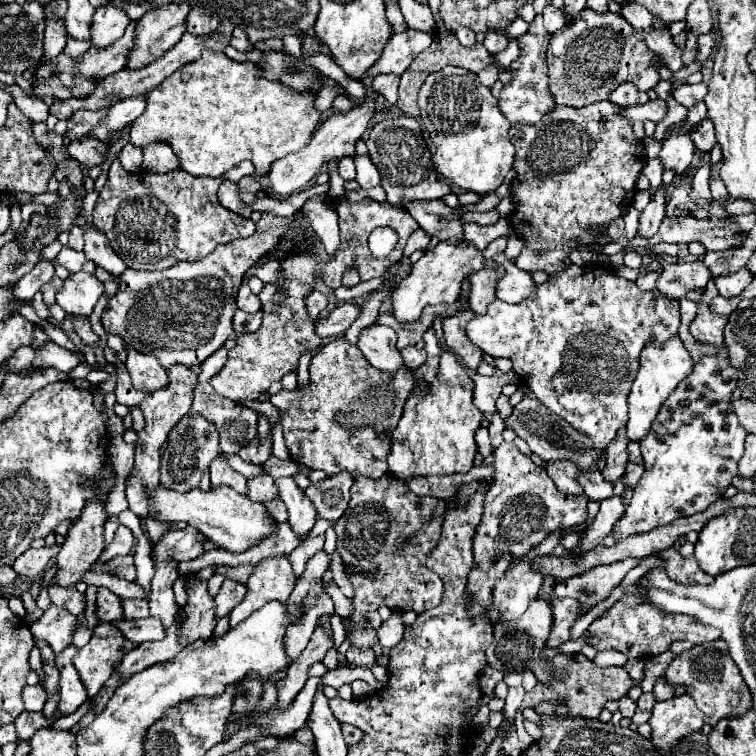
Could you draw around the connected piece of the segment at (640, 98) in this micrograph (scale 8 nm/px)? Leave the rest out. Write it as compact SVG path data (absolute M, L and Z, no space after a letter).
M623 83L623 85L619 85L619 87L611 93L609 99L611 99L613 103L621 105L621 107L633 107L633 105L643 105L643 103L647 103L647 101L649 101L649 95L643 93L643 91L637 91L637 87L631 85L631 83Z

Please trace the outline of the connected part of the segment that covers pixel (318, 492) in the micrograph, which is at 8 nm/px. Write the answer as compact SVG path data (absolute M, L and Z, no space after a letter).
M339 471L337 475L309 485L303 493L315 505L315 511L321 519L337 521L347 509L351 483L351 475L347 475L347 471Z

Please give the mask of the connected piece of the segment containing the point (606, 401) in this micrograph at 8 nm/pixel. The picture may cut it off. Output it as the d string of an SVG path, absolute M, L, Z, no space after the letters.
M569 265L553 275L549 275L549 281L541 283L535 287L535 291L531 293L531 297L523 299L521 303L517 305L509 305L505 301L499 301L495 299L489 309L487 309L487 315L475 315L471 319L471 323L467 325L467 335L469 339L479 345L483 349L483 353L491 355L491 357L507 357L513 361L513 371L519 375L519 377L525 377L525 385L535 393L535 397L539 397L539 401L543 405L547 405L553 413L557 413L559 417L563 417L571 427L575 427L579 433L583 435L589 435L595 443L595 447L599 449L607 449L607 445L615 439L617 431L621 427L627 425L627 395L629 395L629 389L631 389L631 383L637 375L637 367L639 367L639 355L641 355L641 349L645 347L645 343L649 343L653 337L659 337L659 341L667 341L671 335L677 335L679 331L679 301L673 299L673 297L667 297L663 295L661 291L653 289L653 291L641 291L635 283L623 279L615 269L611 267L605 267L605 265Z

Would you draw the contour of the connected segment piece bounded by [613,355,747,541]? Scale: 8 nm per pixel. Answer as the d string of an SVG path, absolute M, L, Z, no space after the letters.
M701 357L693 371L675 387L675 391L663 401L651 431L641 439L641 453L645 459L645 473L639 479L631 503L625 509L625 515L615 523L613 533L617 541L651 531L659 525L667 525L679 517L689 517L693 513L705 511L713 501L717 501L725 489L731 485L731 479L737 475L737 463L743 457L745 429L739 425L735 411L731 407L731 395L737 387L737 373L731 367L729 357Z

